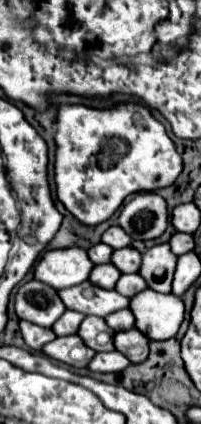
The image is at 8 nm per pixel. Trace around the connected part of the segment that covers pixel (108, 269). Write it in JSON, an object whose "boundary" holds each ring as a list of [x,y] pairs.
{"boundary":[[[101,264],[101,266],[93,268],[89,280],[101,288],[115,288],[119,276],[121,276],[121,272],[113,264]]]}

